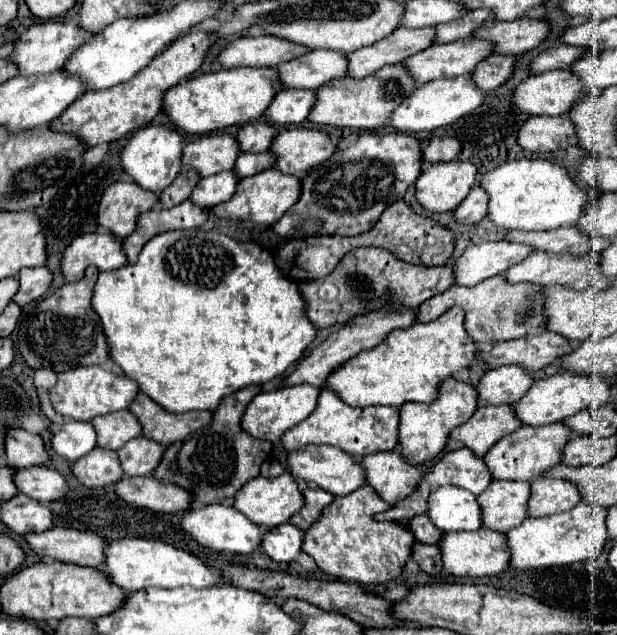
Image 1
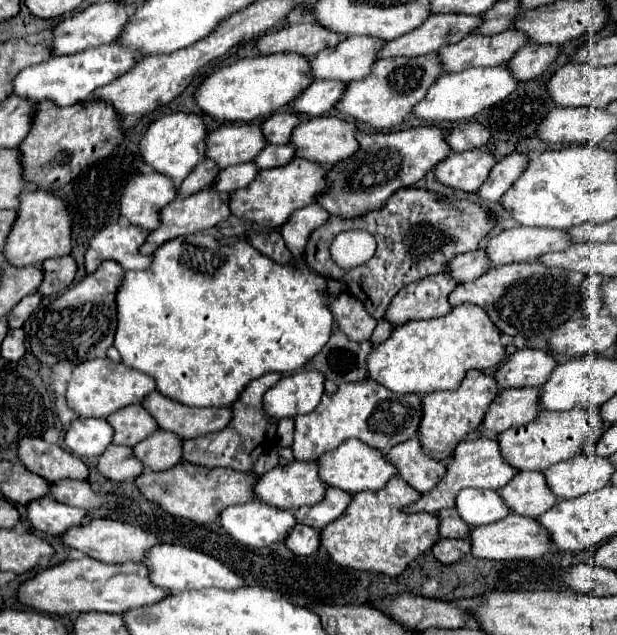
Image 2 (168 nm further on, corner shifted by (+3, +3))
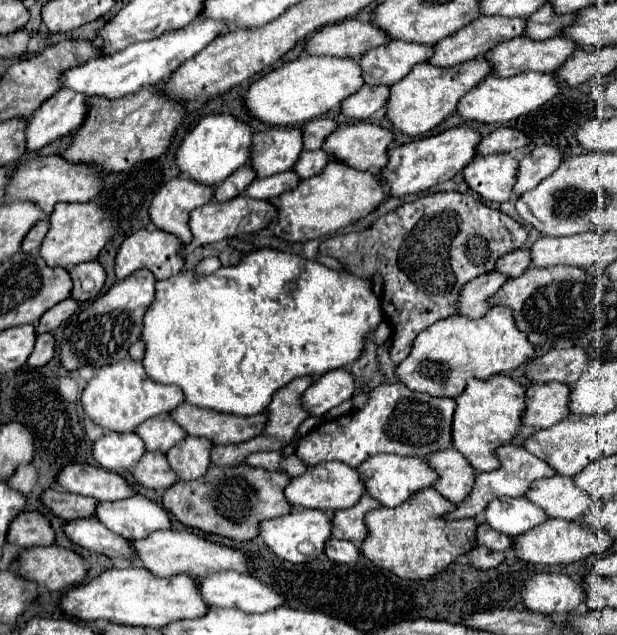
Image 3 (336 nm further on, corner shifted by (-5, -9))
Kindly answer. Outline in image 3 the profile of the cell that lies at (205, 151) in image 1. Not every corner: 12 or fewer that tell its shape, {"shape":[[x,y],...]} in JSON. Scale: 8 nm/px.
{"shape":[[270,128],[254,136],[258,178],[288,172],[304,152],[304,132]]}

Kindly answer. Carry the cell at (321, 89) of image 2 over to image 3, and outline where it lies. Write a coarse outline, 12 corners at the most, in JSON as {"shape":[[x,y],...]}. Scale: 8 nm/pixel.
{"shape":[[364,86],[340,110],[370,118],[388,104],[390,86]]}

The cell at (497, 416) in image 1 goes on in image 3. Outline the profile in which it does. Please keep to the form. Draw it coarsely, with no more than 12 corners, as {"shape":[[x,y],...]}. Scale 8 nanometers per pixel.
{"shape":[[532,384],[526,426],[550,428],[570,414],[568,384]]}

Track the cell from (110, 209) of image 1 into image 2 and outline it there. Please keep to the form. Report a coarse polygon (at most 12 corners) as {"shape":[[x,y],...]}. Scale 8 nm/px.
{"shape":[[166,176],[126,180],[120,216],[150,232],[156,212],[176,198]]}

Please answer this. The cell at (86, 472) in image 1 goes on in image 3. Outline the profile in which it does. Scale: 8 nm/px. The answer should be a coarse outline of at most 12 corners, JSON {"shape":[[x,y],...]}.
{"shape":[[148,452],[132,470],[146,488],[158,492],[178,482],[162,452]]}

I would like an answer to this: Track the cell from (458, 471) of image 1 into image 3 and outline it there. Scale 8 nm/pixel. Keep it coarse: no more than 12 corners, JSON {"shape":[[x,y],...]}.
{"shape":[[514,444],[496,450],[502,466],[476,476],[470,496],[450,514],[480,516],[488,500],[524,496],[556,472]]}

